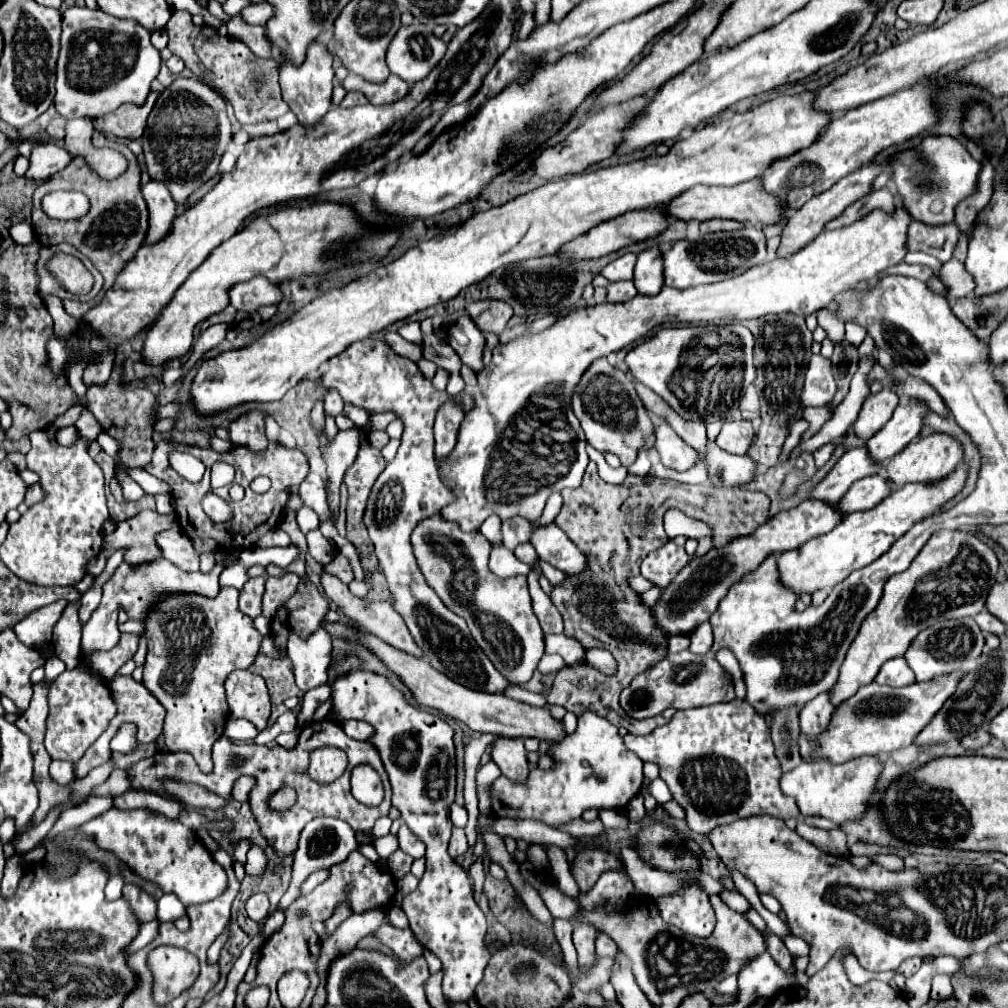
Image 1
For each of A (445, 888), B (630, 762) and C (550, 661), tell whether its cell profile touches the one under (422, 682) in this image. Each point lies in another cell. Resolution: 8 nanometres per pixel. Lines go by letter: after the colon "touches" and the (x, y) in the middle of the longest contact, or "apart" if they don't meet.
A: touches (433, 710)
B: touches (564, 731)
C: apart

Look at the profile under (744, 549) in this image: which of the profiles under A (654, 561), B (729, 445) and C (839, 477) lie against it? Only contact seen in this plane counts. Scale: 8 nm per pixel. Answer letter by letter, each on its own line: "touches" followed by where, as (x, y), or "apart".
A: touches (675, 575)
B: apart
C: touches (822, 499)

